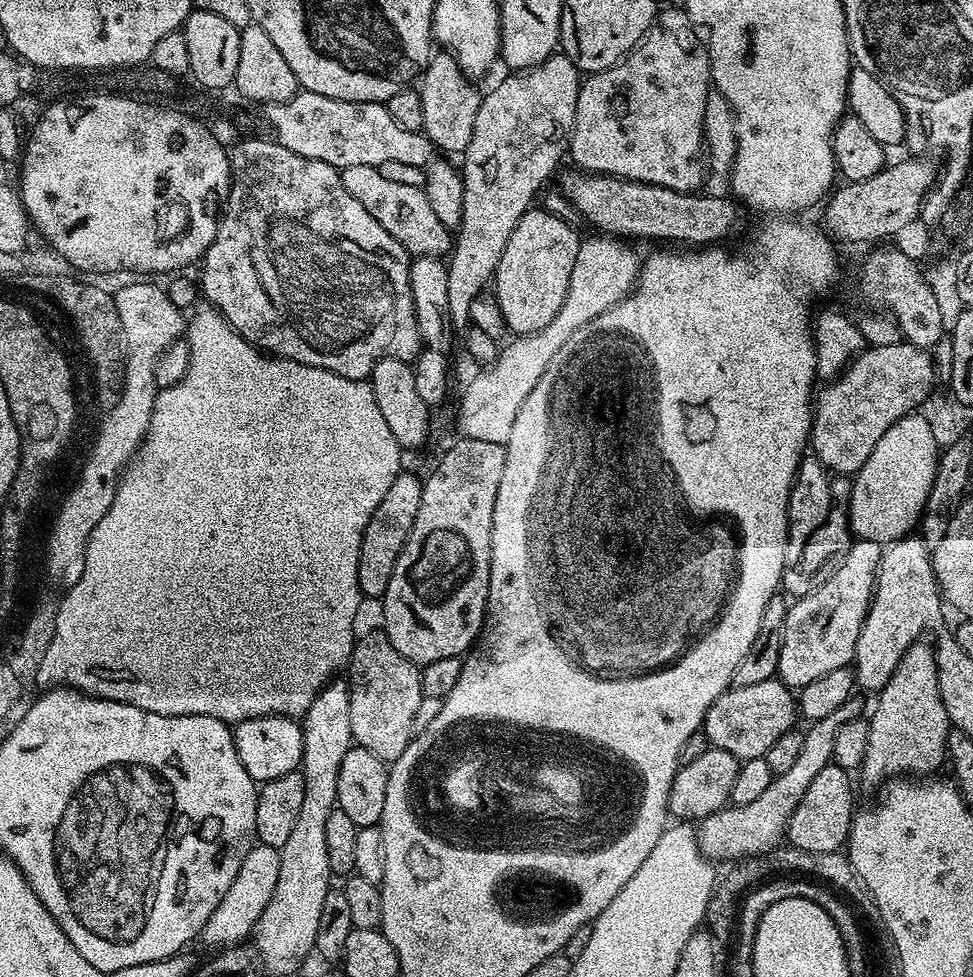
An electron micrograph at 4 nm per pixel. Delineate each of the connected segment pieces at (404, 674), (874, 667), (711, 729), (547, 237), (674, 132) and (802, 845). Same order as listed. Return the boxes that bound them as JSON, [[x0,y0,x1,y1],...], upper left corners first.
[[346,630,424,762],[854,534,945,694],[702,678,798,762],[494,206,582,336],[568,7,713,192],[786,763,857,854]]

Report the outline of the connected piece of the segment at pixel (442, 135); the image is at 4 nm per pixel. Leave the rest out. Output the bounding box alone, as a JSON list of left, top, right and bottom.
[418,51,482,154]

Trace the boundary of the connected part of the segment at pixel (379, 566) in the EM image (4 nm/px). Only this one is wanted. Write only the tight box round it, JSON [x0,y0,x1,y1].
[358,470,424,598]

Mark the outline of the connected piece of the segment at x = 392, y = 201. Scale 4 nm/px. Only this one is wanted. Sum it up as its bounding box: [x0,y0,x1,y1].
[340,166,453,258]

